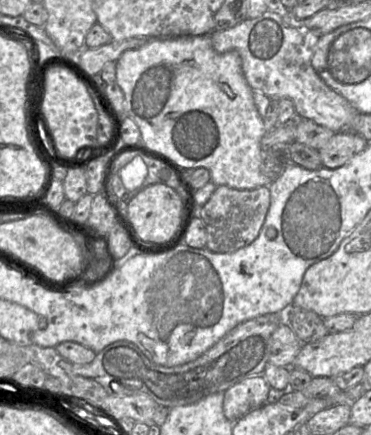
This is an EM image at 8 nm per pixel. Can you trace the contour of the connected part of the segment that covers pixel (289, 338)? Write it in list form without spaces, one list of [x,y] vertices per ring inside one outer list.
[[[282,322],[270,337],[268,362],[278,367],[293,367],[303,343],[287,322]]]

